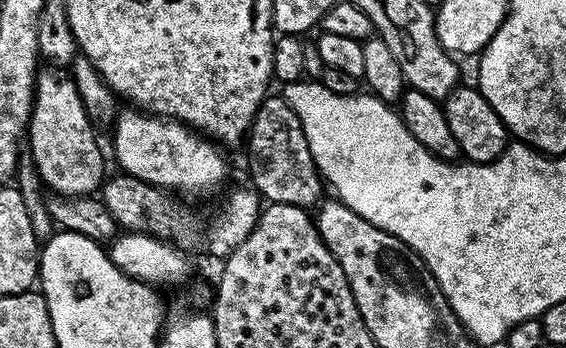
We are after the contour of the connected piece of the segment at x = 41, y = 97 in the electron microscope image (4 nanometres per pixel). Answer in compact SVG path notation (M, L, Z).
M59 70L47 71L38 77L35 85L35 108L29 125L29 147L35 166L44 185L52 193L60 196L92 195L105 179L103 152L95 137L96 129L87 117L72 77L67 74L62 76Z

